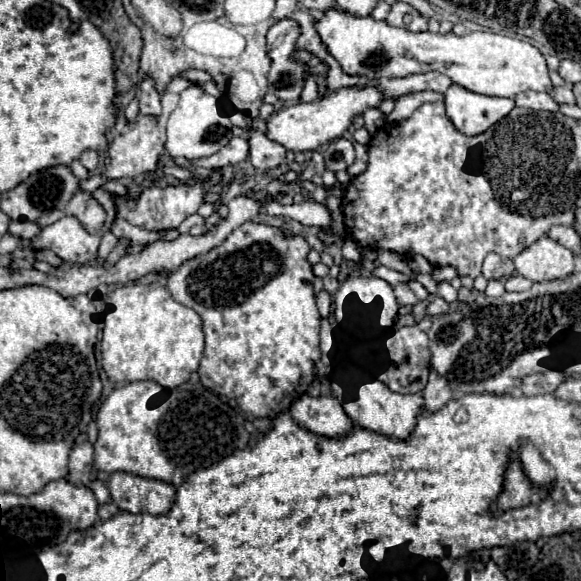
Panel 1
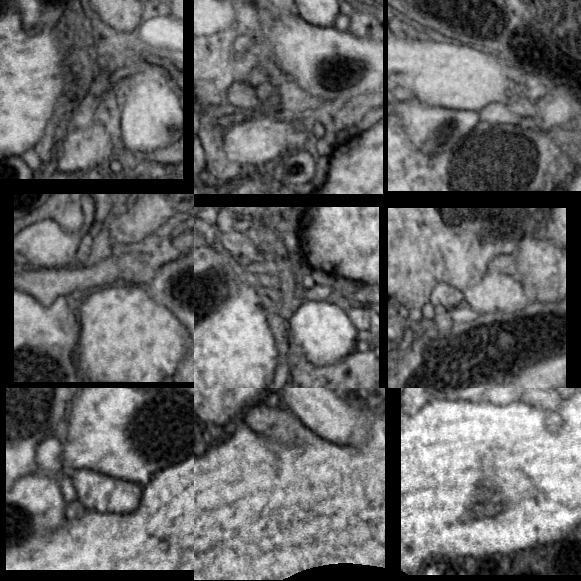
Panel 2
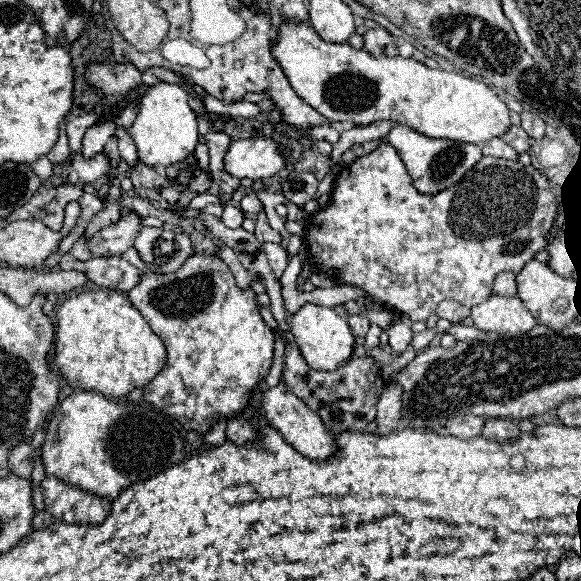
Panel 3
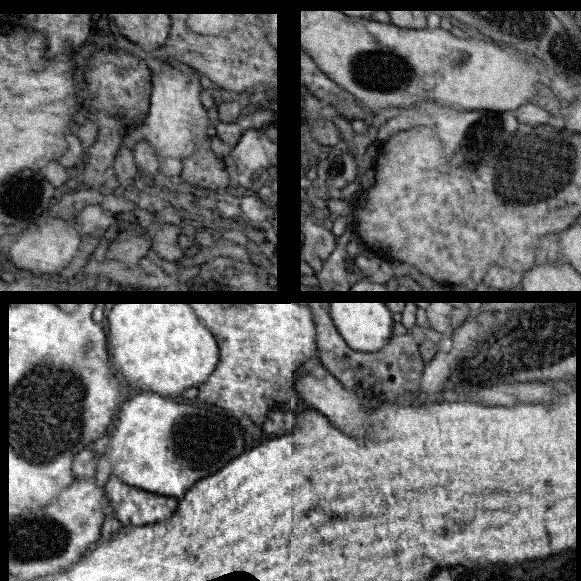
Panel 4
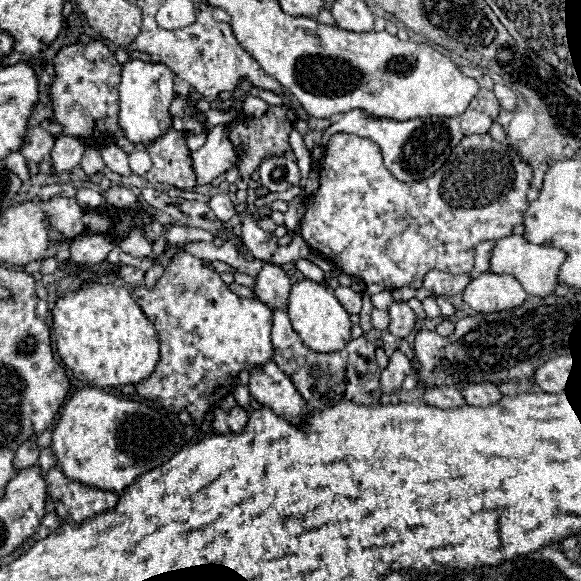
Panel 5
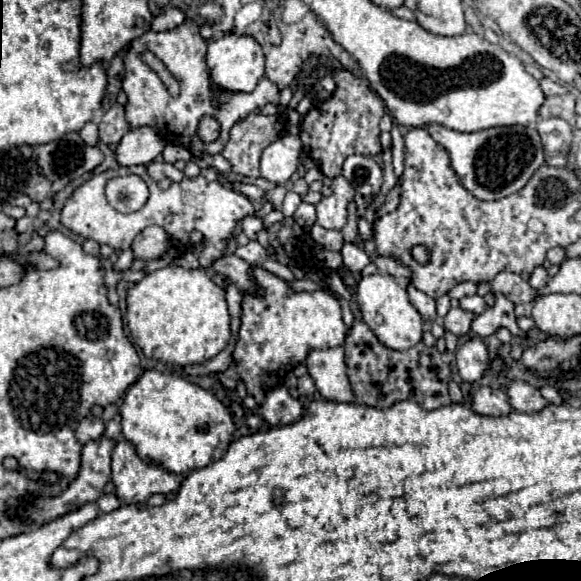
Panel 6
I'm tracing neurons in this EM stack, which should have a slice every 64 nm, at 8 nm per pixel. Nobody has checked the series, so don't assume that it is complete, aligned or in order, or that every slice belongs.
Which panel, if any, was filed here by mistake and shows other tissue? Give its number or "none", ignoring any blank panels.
none

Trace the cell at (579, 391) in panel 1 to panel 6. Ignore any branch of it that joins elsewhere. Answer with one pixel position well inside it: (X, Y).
(525, 398)

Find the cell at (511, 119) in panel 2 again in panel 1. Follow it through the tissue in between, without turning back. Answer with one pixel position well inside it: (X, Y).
(530, 99)

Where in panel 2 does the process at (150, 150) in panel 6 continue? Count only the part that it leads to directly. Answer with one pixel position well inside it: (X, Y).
(84, 115)

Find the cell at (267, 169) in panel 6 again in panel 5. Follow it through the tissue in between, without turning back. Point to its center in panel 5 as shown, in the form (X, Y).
(219, 155)

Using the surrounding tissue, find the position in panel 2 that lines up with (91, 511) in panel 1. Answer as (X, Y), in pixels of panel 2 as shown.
(57, 507)

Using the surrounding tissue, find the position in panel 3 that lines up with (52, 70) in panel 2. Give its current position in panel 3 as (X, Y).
(70, 82)

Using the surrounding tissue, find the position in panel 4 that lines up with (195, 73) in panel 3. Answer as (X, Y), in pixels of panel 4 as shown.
(201, 67)

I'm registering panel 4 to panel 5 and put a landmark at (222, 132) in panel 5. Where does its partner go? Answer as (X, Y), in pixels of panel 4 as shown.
(253, 135)

